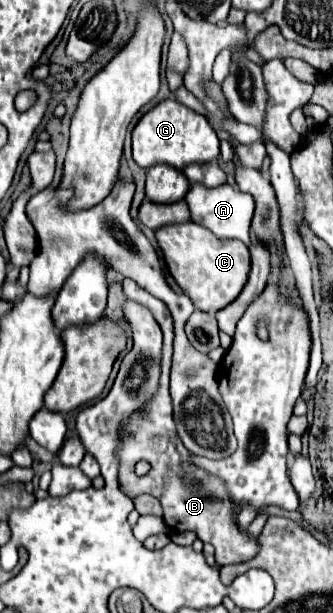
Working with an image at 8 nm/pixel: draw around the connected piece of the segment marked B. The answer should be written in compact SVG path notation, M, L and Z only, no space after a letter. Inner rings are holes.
M125 278L123 290L125 290L125 296L129 300L145 304L153 312L155 320L159 322L159 326L163 330L163 350L161 350L161 378L159 378L157 394L153 396L151 402L141 406L127 420L127 426L123 426L123 432L119 432L121 444L117 448L117 458L119 458L121 490L127 496L137 496L137 494L155 496L163 506L165 524L173 532L175 532L175 528L177 528L177 532L191 530L191 532L197 534L197 538L201 542L213 544L215 560L217 560L219 566L247 562L257 554L259 544L255 540L251 540L247 534L239 532L235 520L231 518L231 502L229 502L229 496L225 492L223 482L215 476L205 474L203 470L193 470L191 466L187 466L189 452L181 444L177 430L175 430L175 424L173 424L173 410L171 410L171 398L169 398L169 370L171 370L171 354L173 354L173 320L171 320L171 314L161 300L151 296L147 290L139 288L139 284L135 284L133 280ZM139 460L145 460L145 462L151 464L151 470L143 478L135 476L135 464Z

